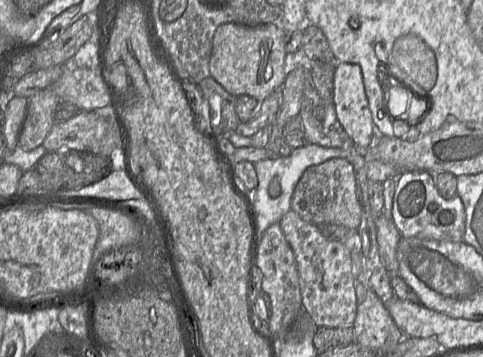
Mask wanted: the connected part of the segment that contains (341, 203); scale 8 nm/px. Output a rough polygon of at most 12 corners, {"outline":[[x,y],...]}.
{"outline":[[331,158],[307,168],[291,209],[318,227],[358,229],[353,165]]}

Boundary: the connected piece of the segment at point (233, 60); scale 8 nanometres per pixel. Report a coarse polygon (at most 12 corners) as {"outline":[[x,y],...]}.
{"outline":[[278,22],[220,25],[210,76],[263,101],[290,55]]}

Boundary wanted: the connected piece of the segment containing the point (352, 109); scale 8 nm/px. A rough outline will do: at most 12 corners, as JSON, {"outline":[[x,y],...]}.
{"outline":[[335,63],[333,103],[353,144],[377,132],[358,64]]}

